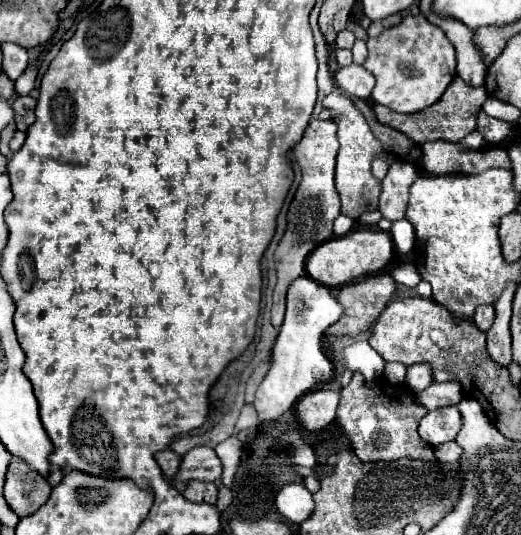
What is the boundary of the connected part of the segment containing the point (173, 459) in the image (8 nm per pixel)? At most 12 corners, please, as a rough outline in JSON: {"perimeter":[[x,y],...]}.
{"perimeter":[[173,450],[155,454],[165,478],[171,480],[179,468],[181,456]]}

